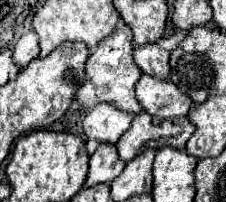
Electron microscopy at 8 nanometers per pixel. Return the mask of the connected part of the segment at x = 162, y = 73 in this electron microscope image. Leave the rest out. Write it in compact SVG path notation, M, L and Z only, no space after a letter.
M150 43L148 47L136 47L134 49L134 63L140 67L142 73L152 75L156 79L166 79L170 73L168 65L168 51L162 51L156 43Z

